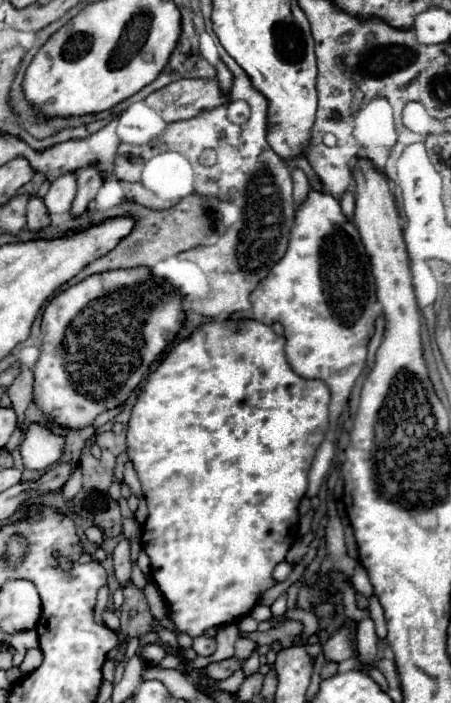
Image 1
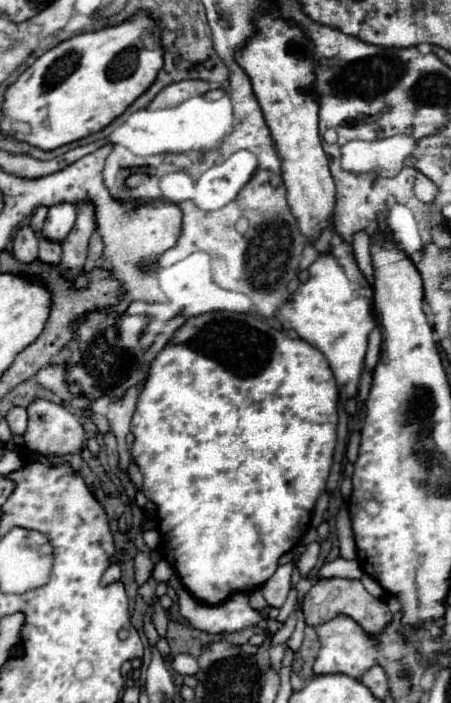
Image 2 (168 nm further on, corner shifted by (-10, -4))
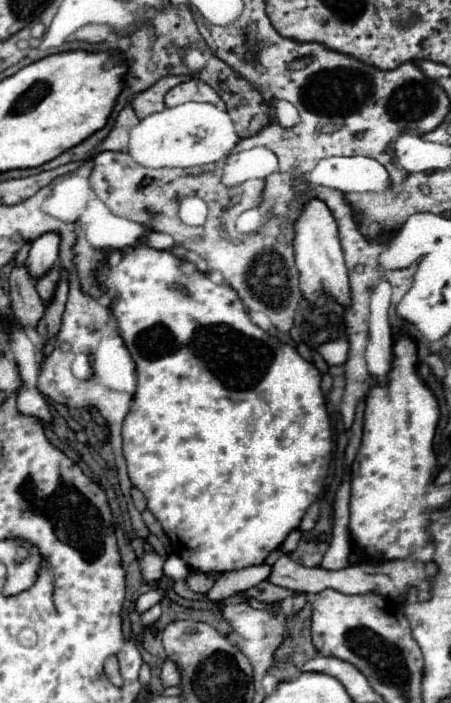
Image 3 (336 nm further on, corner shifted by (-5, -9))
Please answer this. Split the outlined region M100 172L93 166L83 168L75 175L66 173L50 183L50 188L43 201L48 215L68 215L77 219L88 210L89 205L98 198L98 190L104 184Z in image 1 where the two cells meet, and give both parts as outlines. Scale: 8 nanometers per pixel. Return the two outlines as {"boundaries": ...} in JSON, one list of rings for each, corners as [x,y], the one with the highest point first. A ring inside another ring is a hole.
{"boundaries":[[[[93,166],[83,168],[75,174],[77,180],[76,197],[73,198],[72,207],[68,213],[71,219],[77,219],[88,210],[89,205],[98,198],[98,190],[104,184],[100,172]]],[[[66,173],[50,183],[50,188],[43,201],[48,210],[48,215],[68,215],[72,207],[73,198],[76,197],[77,180],[73,173]]]]}

